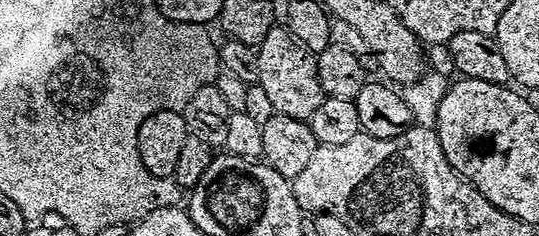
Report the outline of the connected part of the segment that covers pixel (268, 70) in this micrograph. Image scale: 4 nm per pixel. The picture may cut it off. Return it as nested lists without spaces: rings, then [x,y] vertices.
[[[282,24],[273,25],[256,49],[258,52],[257,85],[262,86],[265,94],[268,95],[268,100],[272,100],[274,113],[309,120],[312,112],[320,108],[324,97],[318,79],[315,55],[305,50]]]

